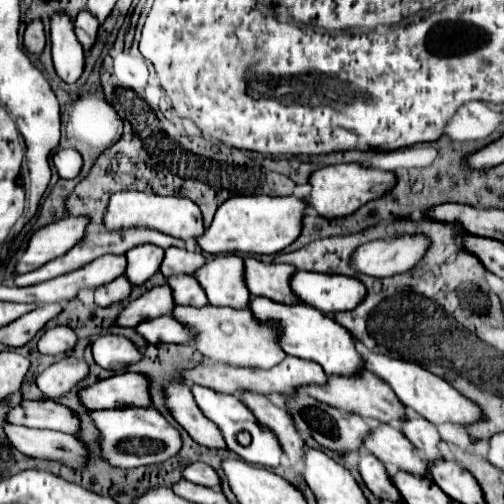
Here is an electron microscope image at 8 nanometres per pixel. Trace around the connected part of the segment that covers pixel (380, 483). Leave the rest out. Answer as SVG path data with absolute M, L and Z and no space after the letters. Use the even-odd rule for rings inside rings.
M362 451L360 459L358 459L358 465L360 465L360 475L362 475L366 487L376 497L380 497L382 501L404 501L400 491L392 483L386 467L372 453Z

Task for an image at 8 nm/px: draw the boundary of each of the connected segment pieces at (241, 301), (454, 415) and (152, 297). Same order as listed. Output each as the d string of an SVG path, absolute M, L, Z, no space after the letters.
M214 255L194 275L216 307L248 309L250 291L244 281L244 259L238 255Z
M364 353L364 361L366 361L368 371L372 371L378 377L382 377L384 381L388 381L388 385L394 389L394 393L400 397L400 401L408 409L420 413L430 423L434 423L434 425L442 425L442 423L472 425L476 421L484 421L484 413L482 413L480 405L470 401L466 395L458 393L448 381L430 373L428 369L424 369L416 363L398 361L398 359L386 357L386 355L378 355L378 353Z
M170 285L152 287L140 299L132 301L128 307L122 309L122 313L118 317L118 325L120 327L136 327L142 321L148 321L148 319L154 319L160 315L170 315L174 305L176 303L172 299Z

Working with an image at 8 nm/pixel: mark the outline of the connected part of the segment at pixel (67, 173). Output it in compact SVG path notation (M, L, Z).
M56 149L52 159L54 159L54 165L62 179L78 177L78 173L82 169L82 157L76 149Z

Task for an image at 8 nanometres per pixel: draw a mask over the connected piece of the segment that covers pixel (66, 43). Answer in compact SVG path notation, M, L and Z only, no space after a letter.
M60 13L52 17L52 59L54 59L54 69L58 77L72 85L80 79L84 71L84 51L80 49L74 33L74 25L70 23L70 17Z

